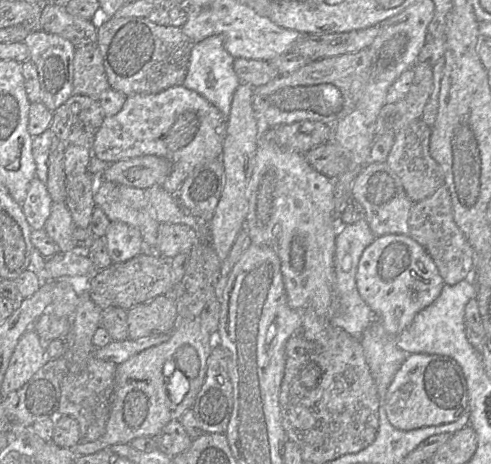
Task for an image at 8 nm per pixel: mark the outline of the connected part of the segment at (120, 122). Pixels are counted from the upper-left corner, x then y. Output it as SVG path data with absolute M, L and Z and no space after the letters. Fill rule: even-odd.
M182 85L157 94L129 96L117 114L104 118L91 153L107 163L146 155L165 158L172 164L172 171L161 187L175 195L194 168L221 157L226 122L227 119L214 105Z

